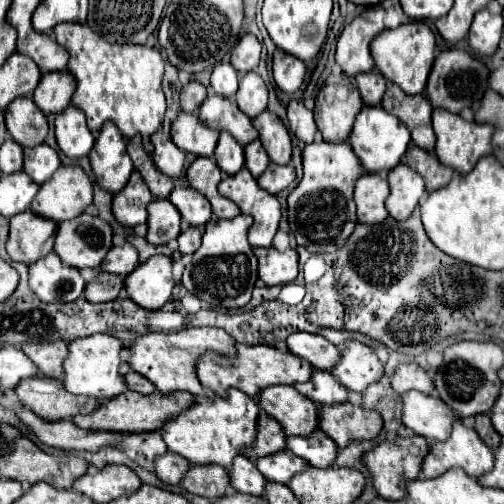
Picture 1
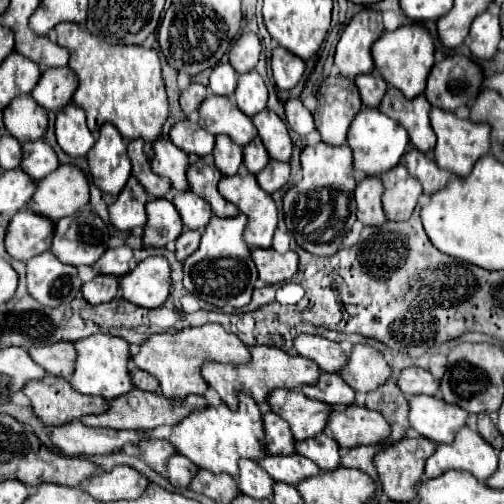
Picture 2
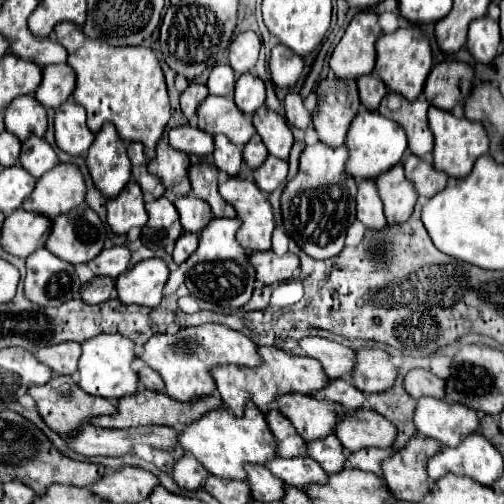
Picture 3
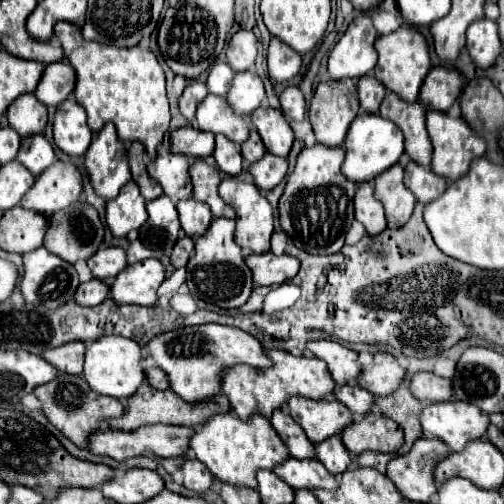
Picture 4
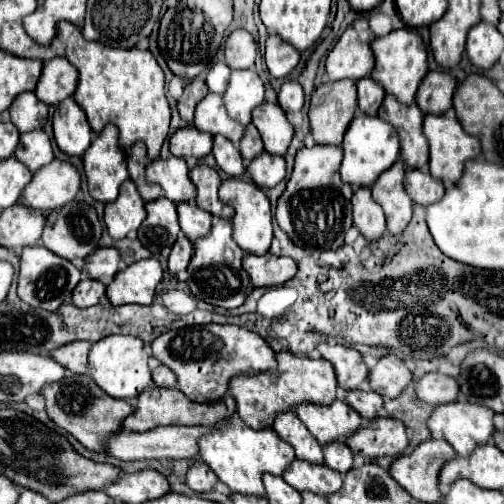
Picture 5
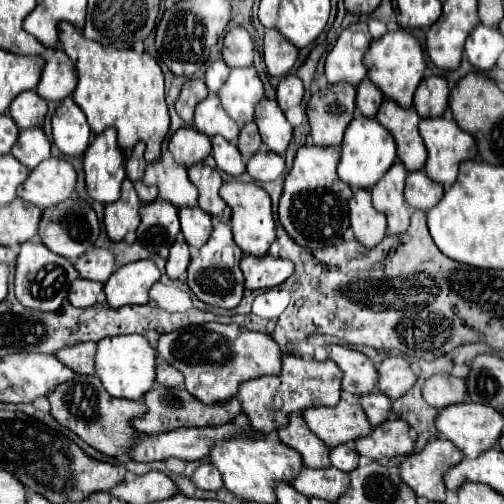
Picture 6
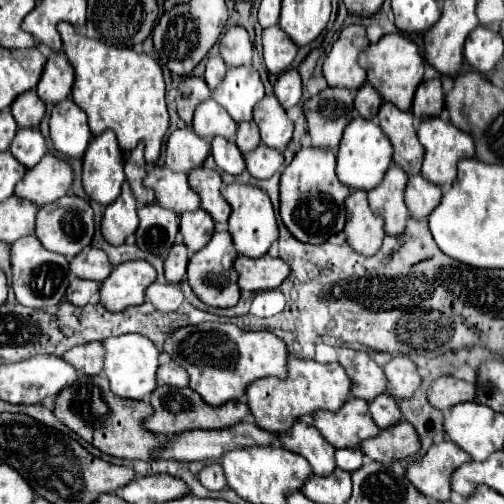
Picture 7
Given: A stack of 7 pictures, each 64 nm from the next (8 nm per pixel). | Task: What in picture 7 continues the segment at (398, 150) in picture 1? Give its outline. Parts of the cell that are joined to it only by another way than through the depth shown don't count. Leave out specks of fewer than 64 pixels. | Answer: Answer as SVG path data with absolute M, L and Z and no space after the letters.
M354 118L346 130L344 136L340 140L340 148L338 148L338 164L336 164L336 176L338 180L348 186L350 190L372 190L380 184L380 180L384 178L388 166L392 164L392 144L388 140L388 136L384 136L382 128L372 122L372 120L364 120L364 118Z

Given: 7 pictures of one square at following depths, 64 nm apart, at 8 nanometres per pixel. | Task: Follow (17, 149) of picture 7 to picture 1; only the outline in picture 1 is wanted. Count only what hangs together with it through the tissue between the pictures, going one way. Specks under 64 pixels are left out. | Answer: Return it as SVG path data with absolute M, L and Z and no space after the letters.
M38 144L34 148L24 148L24 172L36 182L46 182L60 166L60 158L56 150L48 144Z

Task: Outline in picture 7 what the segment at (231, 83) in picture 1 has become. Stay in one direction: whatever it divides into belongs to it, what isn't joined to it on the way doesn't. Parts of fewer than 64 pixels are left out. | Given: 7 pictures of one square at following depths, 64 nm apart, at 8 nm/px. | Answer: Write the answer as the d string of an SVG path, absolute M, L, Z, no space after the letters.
M220 56L208 58L208 62L206 62L206 84L210 90L216 88L216 84L220 84L226 70L228 70L228 66L224 64L224 60Z

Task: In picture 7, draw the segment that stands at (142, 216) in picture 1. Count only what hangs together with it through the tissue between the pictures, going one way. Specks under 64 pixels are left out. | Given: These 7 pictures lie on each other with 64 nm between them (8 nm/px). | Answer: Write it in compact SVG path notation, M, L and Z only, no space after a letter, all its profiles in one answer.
M124 182L122 194L110 206L106 206L100 230L106 242L120 246L124 244L126 236L136 232L136 228L138 228L136 200L132 196L132 190L128 188L128 182Z

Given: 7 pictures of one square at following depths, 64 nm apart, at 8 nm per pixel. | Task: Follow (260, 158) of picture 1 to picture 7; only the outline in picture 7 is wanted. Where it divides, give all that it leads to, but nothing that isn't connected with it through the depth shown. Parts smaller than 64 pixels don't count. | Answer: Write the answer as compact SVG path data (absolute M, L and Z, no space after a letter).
M240 122L238 124L238 134L236 134L236 144L242 154L254 150L260 144L260 132L256 122Z

